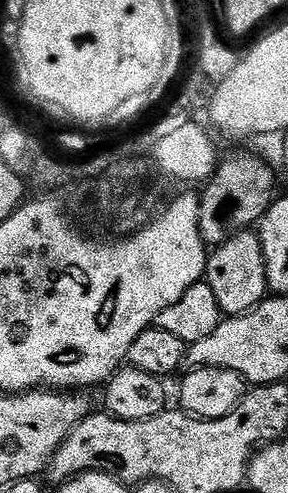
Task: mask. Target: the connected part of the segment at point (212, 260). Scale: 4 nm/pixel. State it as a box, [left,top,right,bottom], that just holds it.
[204,229,267,317]

